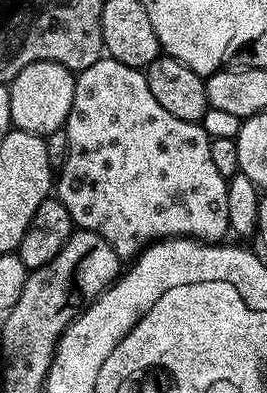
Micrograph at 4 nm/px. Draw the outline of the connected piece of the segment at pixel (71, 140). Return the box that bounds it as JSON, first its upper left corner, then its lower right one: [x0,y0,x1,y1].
[55,56,230,260]

